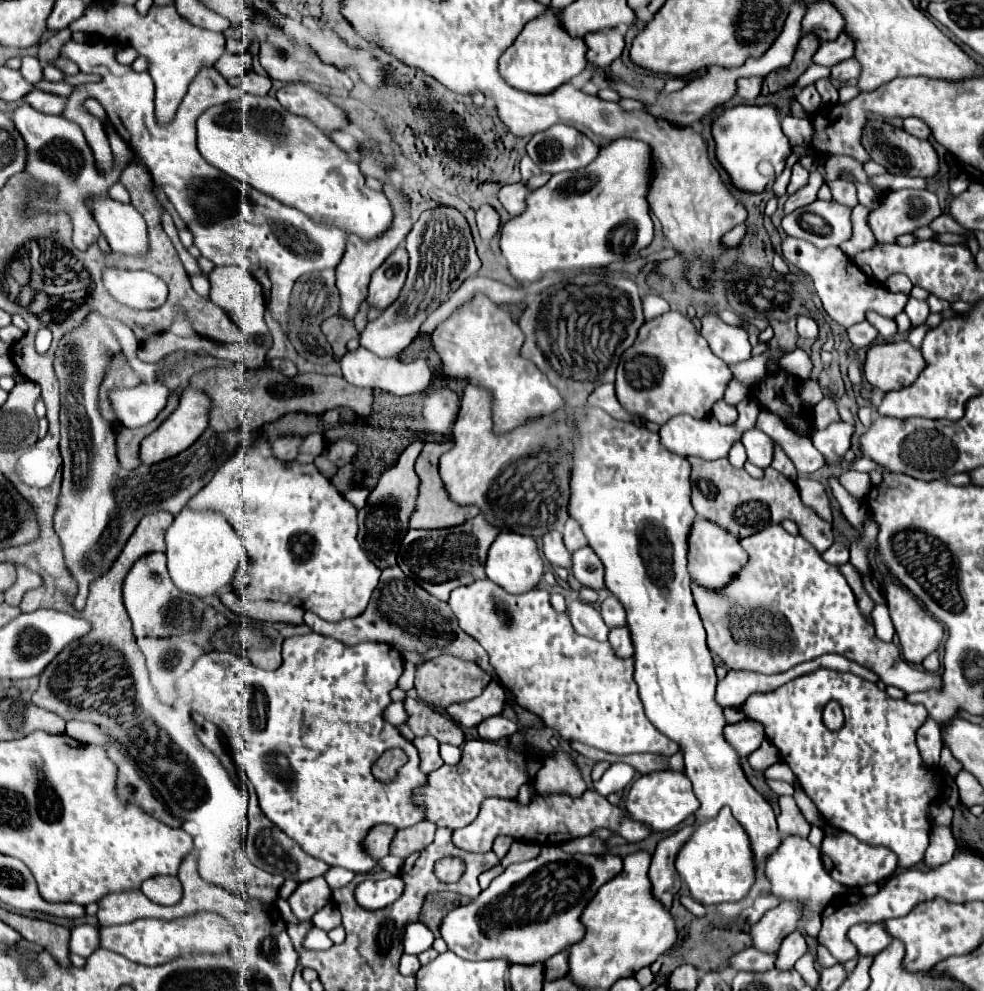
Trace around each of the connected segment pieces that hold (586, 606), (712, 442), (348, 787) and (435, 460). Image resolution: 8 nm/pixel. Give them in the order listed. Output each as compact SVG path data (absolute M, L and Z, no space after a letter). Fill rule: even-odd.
M571 601L569 603L569 615L571 615L571 623L575 627L575 631L579 635L589 635L597 641L607 641L607 633L609 627L605 625L601 613L587 601Z
M741 401L739 403L741 407L741 415L735 423L731 425L721 425L717 423L715 417L711 417L711 421L703 421L701 425L701 419L695 419L695 417L689 417L689 415L677 415L673 417L671 421L667 421L661 429L659 429L659 441L661 445L665 445L669 451L673 453L679 453L683 457L689 457L689 455L695 455L695 457L701 457L701 459L719 459L719 457L727 457L729 449L733 443L741 441L741 435L749 429L755 427L755 421L757 421L757 415L759 415L759 407L755 401Z
M309 633L309 635L301 635L301 637L289 637L285 639L283 643L283 665L275 671L263 671L259 667L255 667L247 657L243 655L237 655L237 653L229 653L229 651L211 651L211 653L205 653L197 659L197 663L193 665L193 669L189 669L179 681L177 681L177 693L179 697L183 697L183 701L187 701L187 705L203 715L207 721L215 723L221 731L221 737L223 737L223 743L227 741L227 747L229 747L229 753L233 755L235 763L239 765L241 771L247 773L249 781L253 783L255 791L257 791L257 797L259 797L259 805L261 805L261 811L281 829L285 831L291 839L295 839L309 855L317 857L317 859L323 859L325 863L329 863L330 866L340 866L349 869L355 873L366 873L379 866L378 860L369 857L363 847L361 847L361 841L365 839L367 831L375 825L375 823L391 823L395 825L397 829L401 827L411 827L419 821L425 819L425 811L413 803L413 789L417 787L423 787L427 783L427 775L419 769L419 755L417 755L417 749L411 741L407 741L399 729L391 723L387 723L383 719L383 711L385 707L391 703L391 689L397 687L397 681L403 673L403 657L397 653L397 649L393 649L391 645L387 643L357 643L353 647L347 647L343 645L341 641L333 639L333 637L326 637L317 633ZM393 747L399 747L403 749L407 755L409 755L409 761L407 765L403 765L399 769L399 777L393 781L393 783L379 783L373 775L371 775L371 765L383 755L383 751L387 749L393 749Z
M451 441L445 443L425 443L421 455L417 457L415 469L421 477L421 487L419 487L419 499L417 499L417 507L415 513L411 517L411 529L441 529L441 527L453 527L453 525L461 525L469 519L473 519L479 509L475 505L453 505L453 501L449 501L449 493L445 493L445 485L439 477L439 457L451 449Z

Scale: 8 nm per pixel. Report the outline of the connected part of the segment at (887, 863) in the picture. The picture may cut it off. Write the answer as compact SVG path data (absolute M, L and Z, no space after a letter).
M837 831L835 835L825 835L821 845L821 857L829 875L837 883L851 889L861 889L863 885L879 883L897 871L897 855L891 849L865 845L863 841L857 841L857 837L853 837L851 833L843 833L843 831Z

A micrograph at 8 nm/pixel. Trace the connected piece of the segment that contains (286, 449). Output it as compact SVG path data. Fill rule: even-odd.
M285 435L285 437L279 437L273 443L273 451L275 451L275 455L281 461L293 461L299 455L301 443L303 443L303 437L299 437L299 435Z

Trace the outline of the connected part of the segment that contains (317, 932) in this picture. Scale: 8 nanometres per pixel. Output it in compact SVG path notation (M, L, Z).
M313 927L305 939L305 947L309 947L309 949L329 949L331 945L333 945L333 941L327 937L327 933L317 927Z

